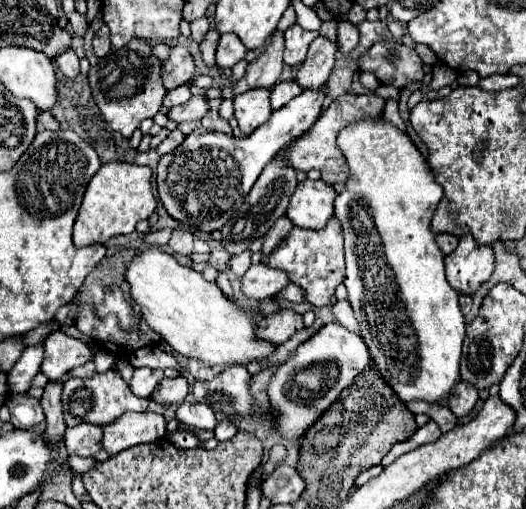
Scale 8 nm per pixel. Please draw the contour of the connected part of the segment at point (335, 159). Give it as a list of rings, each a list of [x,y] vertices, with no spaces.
[[[345,93],[339,99],[335,99],[317,119],[317,123],[299,139],[295,139],[291,143],[291,147],[285,153],[285,165],[291,169],[299,169],[299,171],[311,171],[311,169],[319,169],[321,171],[321,179],[329,185],[333,183],[343,183],[347,179],[347,165],[339,153],[339,147],[335,145],[337,133],[347,127],[353,121],[359,121],[367,115],[377,115],[377,109],[383,111],[385,107],[385,99],[377,97],[375,93],[367,93],[367,95],[353,95],[353,93]]]

